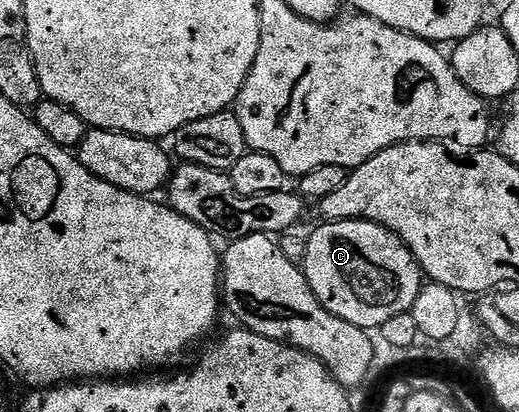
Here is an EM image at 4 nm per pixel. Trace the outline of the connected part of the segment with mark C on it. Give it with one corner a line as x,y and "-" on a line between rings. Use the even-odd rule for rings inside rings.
345,219
339,223
326,221
321,225
323,227
313,228
310,231
308,253
306,254
305,261
300,266
306,273
306,280
312,289
312,293
320,301
320,305
324,305
324,309
328,309
328,313
348,321
348,325
356,325
357,327
365,327
367,329
379,329
396,314
404,314
413,308
416,297
424,285
424,276
422,268
418,266
418,262
412,257
408,245
404,241
400,241
400,237
396,233
392,233
387,227
382,227
379,223
370,223
366,219

